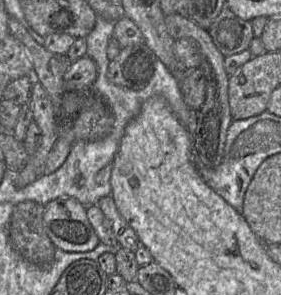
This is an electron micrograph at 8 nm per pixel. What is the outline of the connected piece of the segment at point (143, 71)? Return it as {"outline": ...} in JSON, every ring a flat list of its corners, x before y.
{"outline":[[145,42,129,45,110,60,107,76,117,86,137,89,151,79,157,62,163,64]]}

